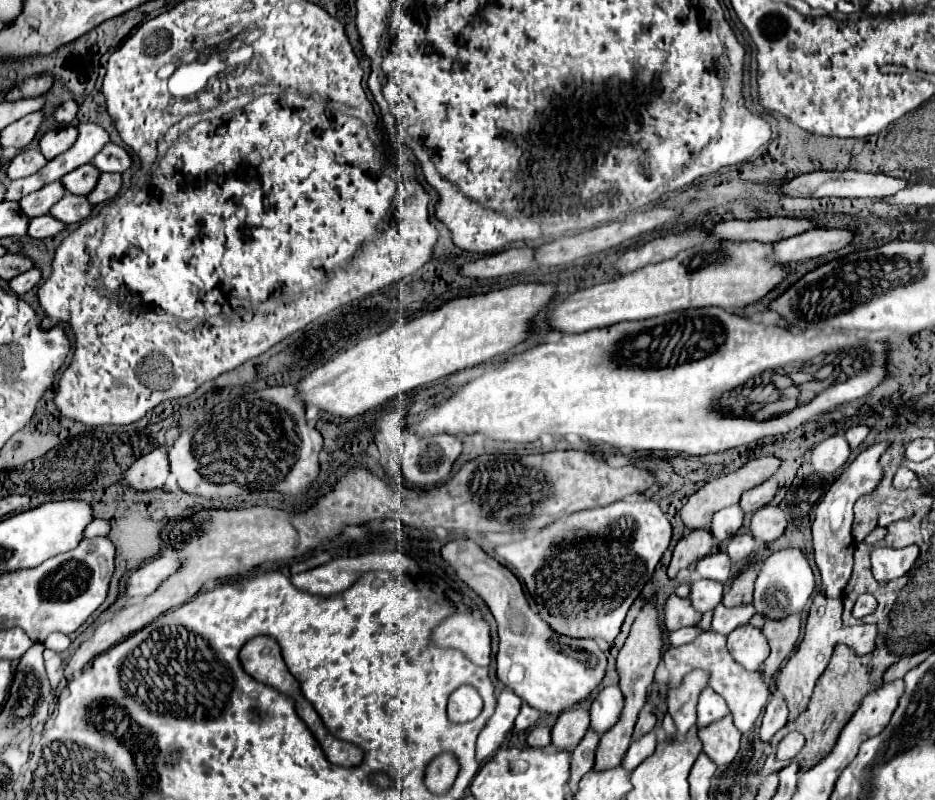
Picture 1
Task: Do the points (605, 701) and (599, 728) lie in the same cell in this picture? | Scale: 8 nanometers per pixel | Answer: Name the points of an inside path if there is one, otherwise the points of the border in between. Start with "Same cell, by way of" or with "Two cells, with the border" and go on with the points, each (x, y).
Same cell, by way of (605, 713)

